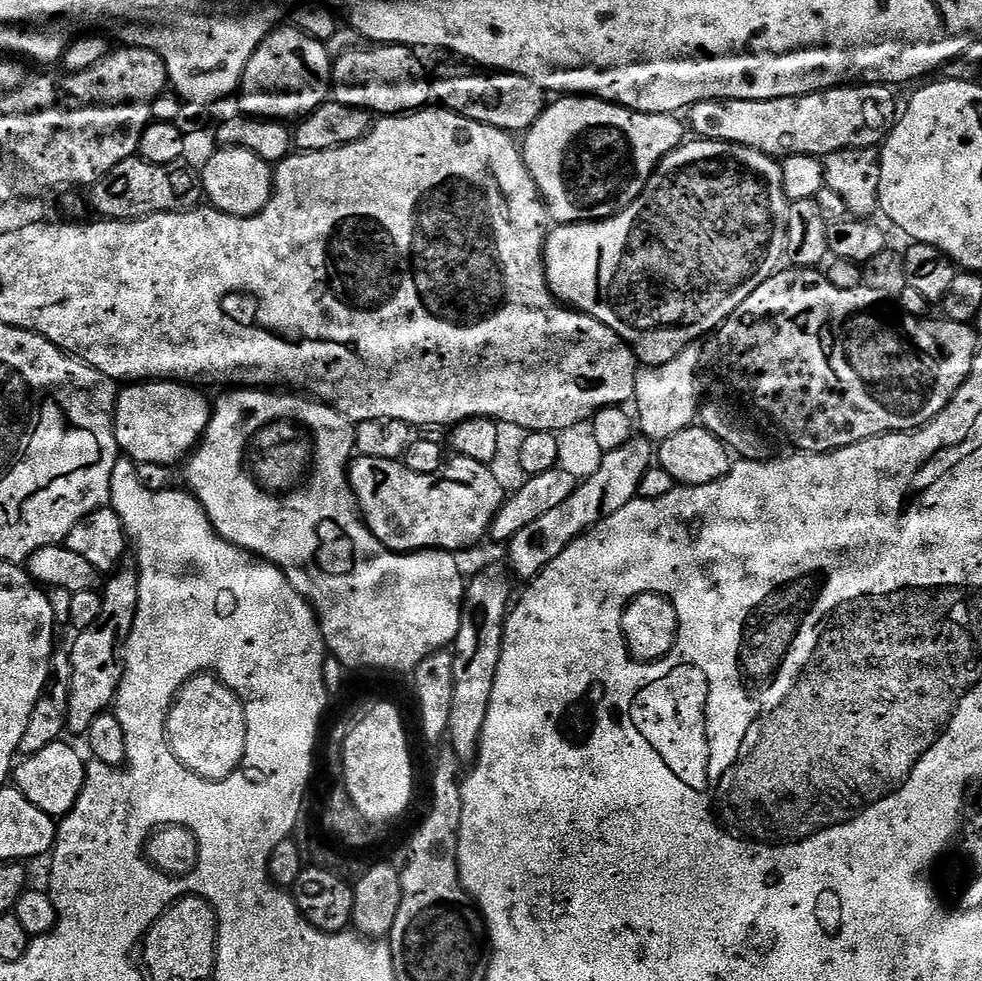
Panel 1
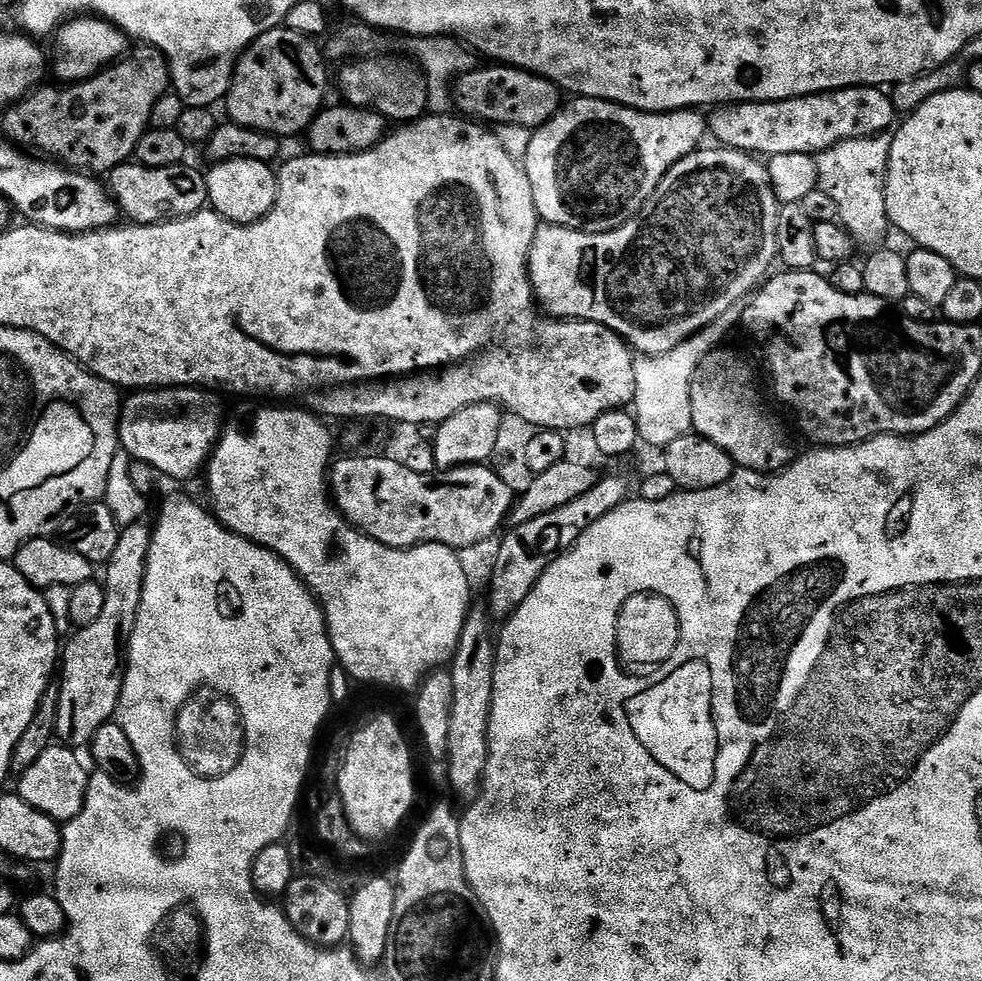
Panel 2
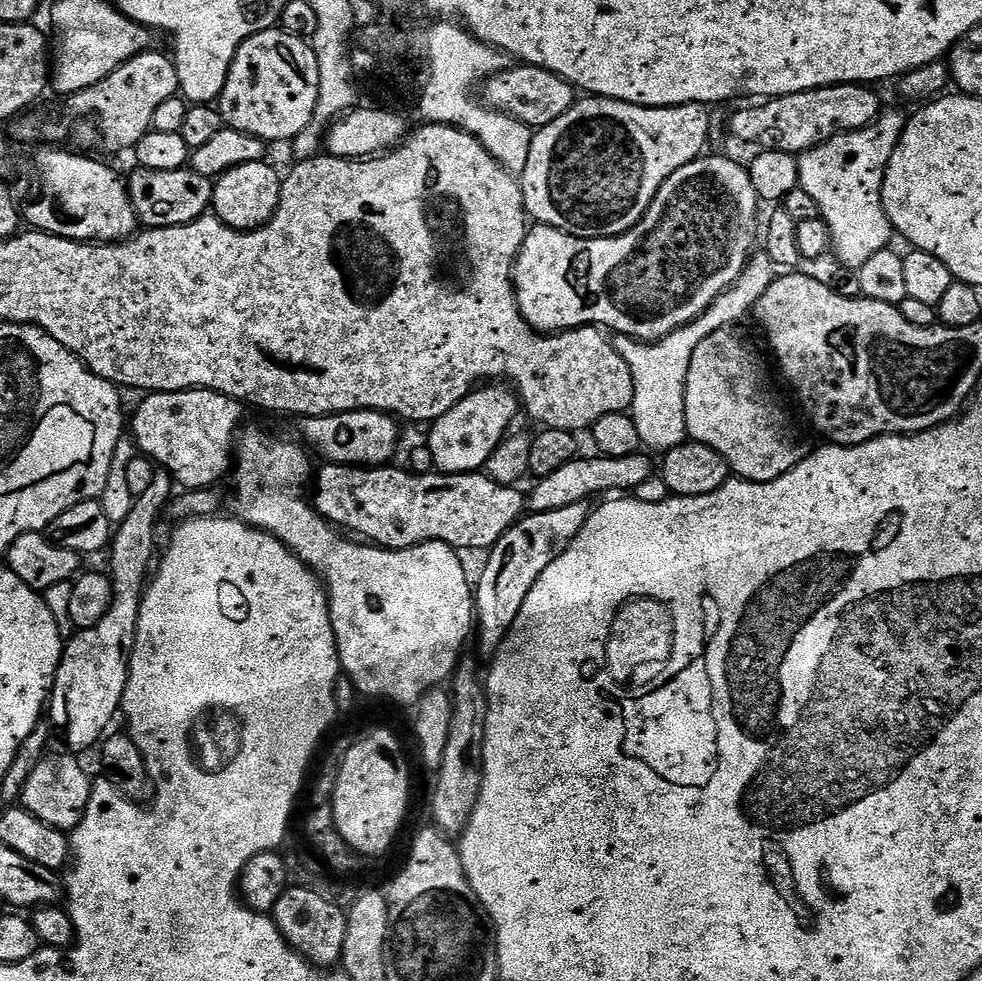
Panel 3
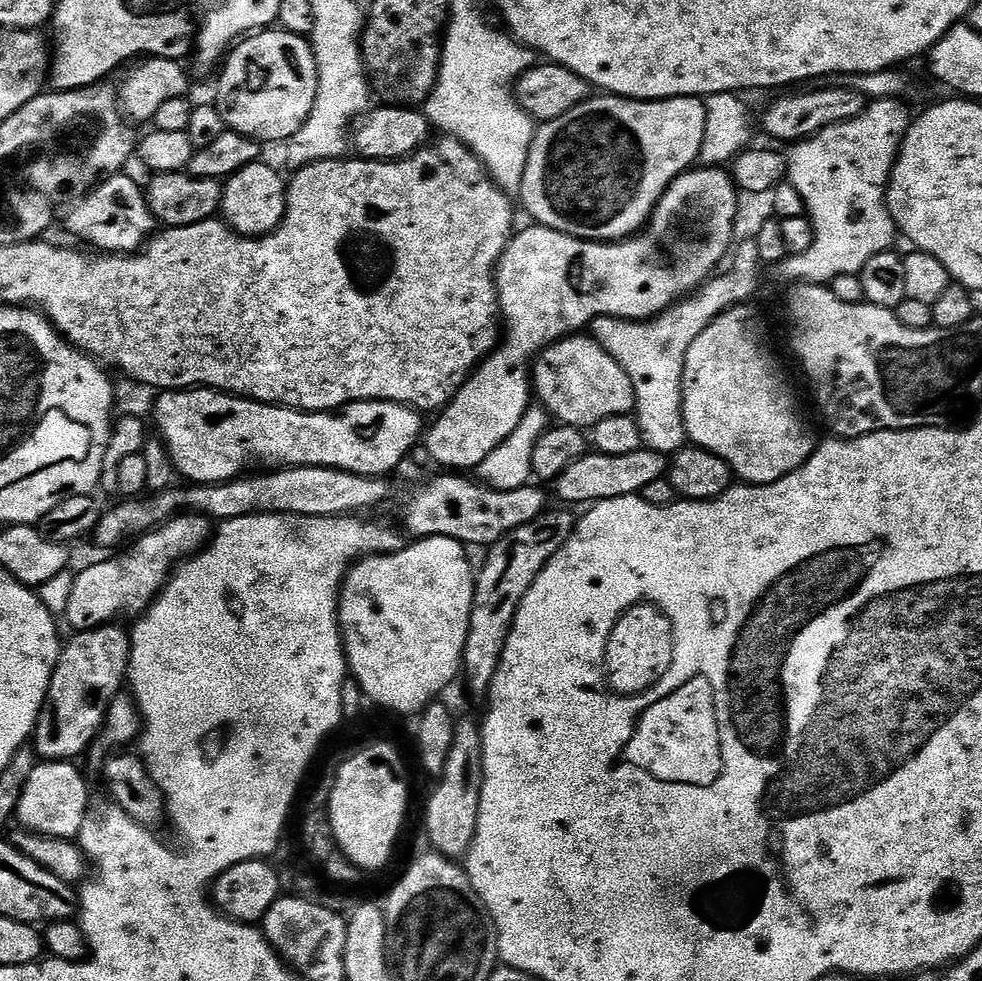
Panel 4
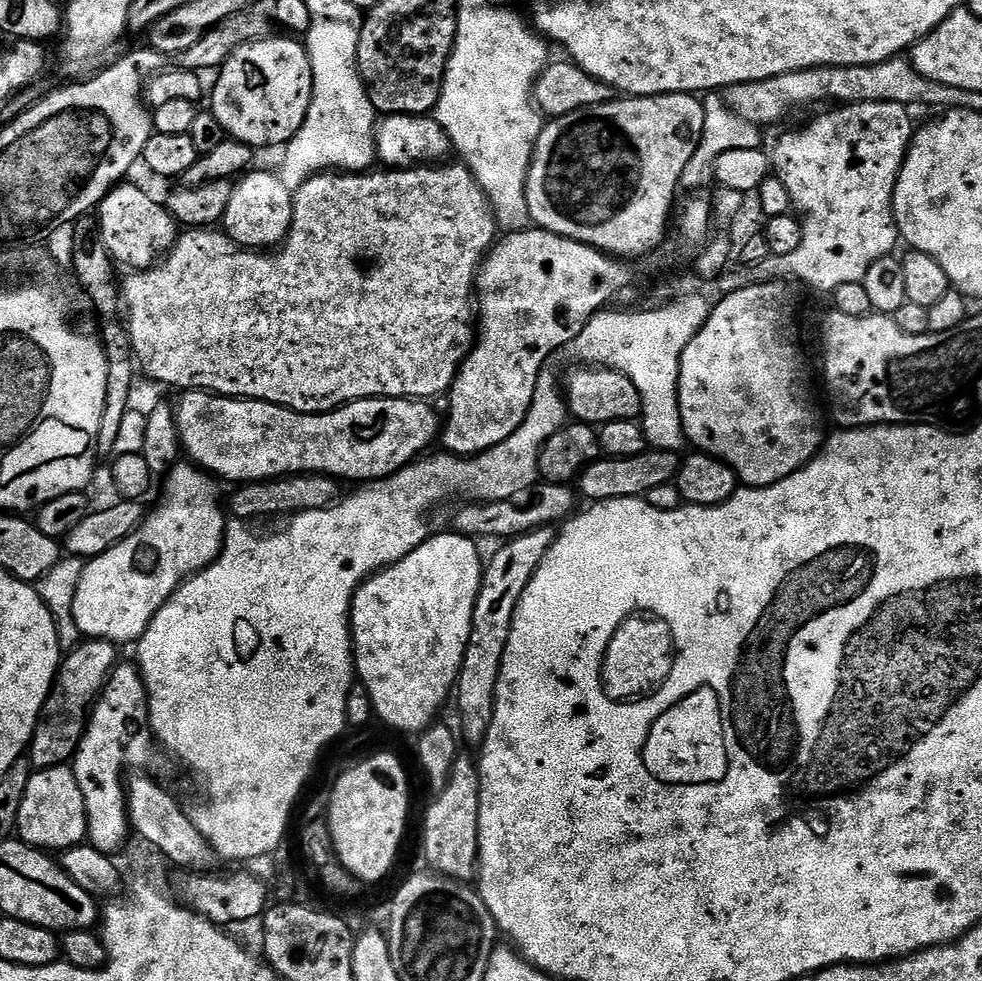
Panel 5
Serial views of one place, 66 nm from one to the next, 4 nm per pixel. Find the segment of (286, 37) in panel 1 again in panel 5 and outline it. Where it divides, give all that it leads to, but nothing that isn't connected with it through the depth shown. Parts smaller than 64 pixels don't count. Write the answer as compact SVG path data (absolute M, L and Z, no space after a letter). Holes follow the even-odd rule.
M274 36L253 40L252 43L243 44L236 49L219 69L220 77L217 78L216 89L212 92L210 110L216 115L218 122L222 122L225 133L231 139L241 140L253 150L272 148L275 144L283 146L290 138L294 138L306 118L312 97L312 71L307 47L301 41L300 44L296 41L299 39Z

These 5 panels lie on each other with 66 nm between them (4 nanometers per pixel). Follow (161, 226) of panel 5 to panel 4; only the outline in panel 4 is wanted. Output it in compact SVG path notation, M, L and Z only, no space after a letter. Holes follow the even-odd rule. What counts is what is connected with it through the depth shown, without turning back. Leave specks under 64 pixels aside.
M124 175L105 176L88 195L75 201L73 212L68 216L69 230L78 239L89 240L104 254L135 254L158 228L142 184Z

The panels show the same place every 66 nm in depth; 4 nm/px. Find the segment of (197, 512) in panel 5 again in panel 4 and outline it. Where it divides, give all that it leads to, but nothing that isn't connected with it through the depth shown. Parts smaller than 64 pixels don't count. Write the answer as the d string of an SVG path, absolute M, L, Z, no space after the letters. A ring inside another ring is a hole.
M181 514L168 524L162 524L147 537L148 540L148 576L144 573L144 564L136 556L124 556L121 560L104 560L101 564L92 564L74 576L74 590L70 590L70 603L64 608L64 616L72 630L85 632L91 628L100 628L103 624L113 623L125 612L128 616L139 617L149 607L150 601L159 596L173 575L174 569L185 558L191 558L209 543L214 532L214 524L209 517L199 514Z

